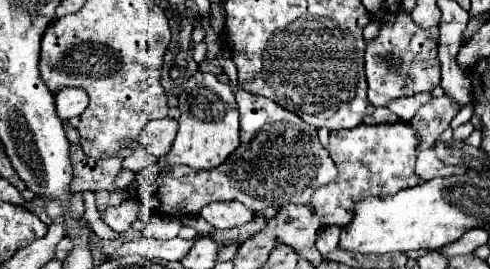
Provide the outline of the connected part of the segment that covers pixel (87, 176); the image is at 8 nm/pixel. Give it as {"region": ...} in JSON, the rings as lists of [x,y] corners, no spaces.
{"region":[[[79,145],[69,147],[73,159],[73,193],[75,191],[117,191],[113,181],[121,169],[123,159],[89,159]]]}

